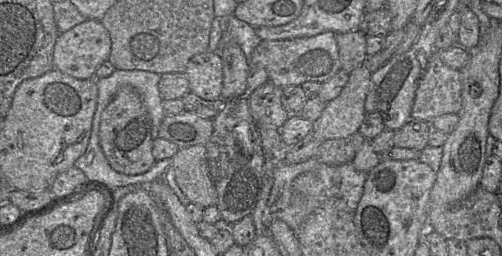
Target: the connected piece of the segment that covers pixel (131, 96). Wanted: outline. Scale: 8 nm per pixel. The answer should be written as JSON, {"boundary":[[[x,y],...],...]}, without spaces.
{"boundary":[[[123,86],[101,114],[99,144],[110,167],[125,175],[140,175],[156,162],[152,154],[152,121],[139,96],[130,86]]]}

